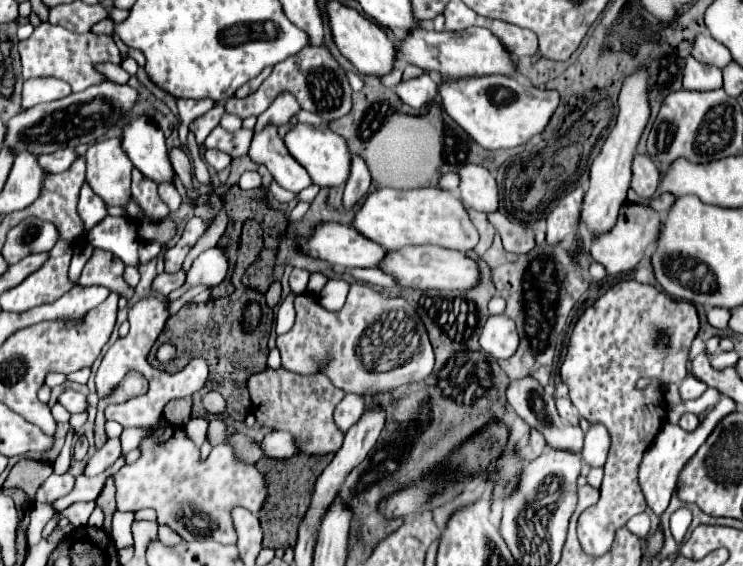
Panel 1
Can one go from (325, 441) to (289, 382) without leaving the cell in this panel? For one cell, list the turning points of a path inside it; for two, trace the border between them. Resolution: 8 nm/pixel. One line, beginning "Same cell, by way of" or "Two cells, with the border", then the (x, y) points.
Same cell, by way of (302, 415)

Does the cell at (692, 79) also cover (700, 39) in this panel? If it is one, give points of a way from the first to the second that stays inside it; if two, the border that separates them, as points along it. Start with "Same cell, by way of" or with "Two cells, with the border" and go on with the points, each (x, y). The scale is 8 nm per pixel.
Two cells, with the border (691, 55), (695, 60), (698, 60), (703, 64), (710, 64), (711, 66), (717, 66), (717, 68), (722, 69)

